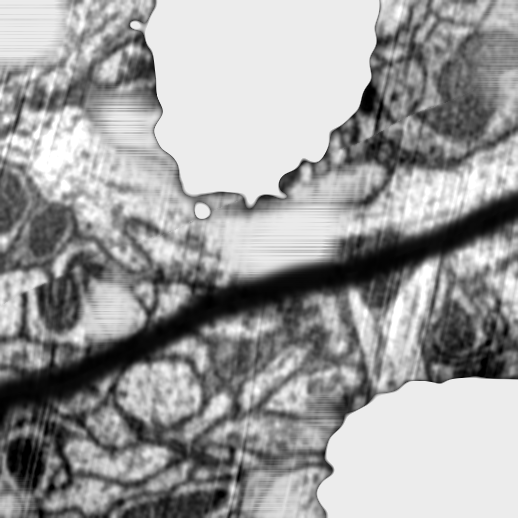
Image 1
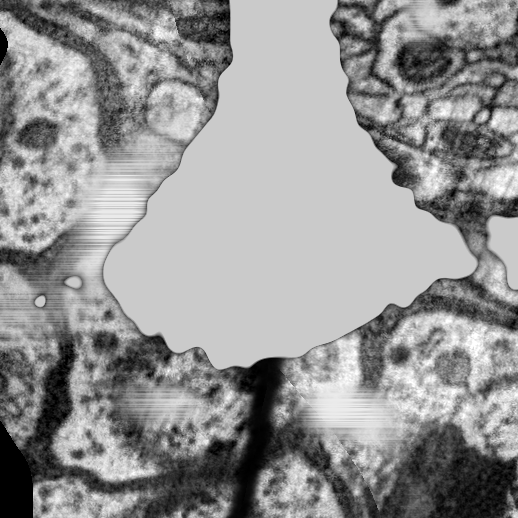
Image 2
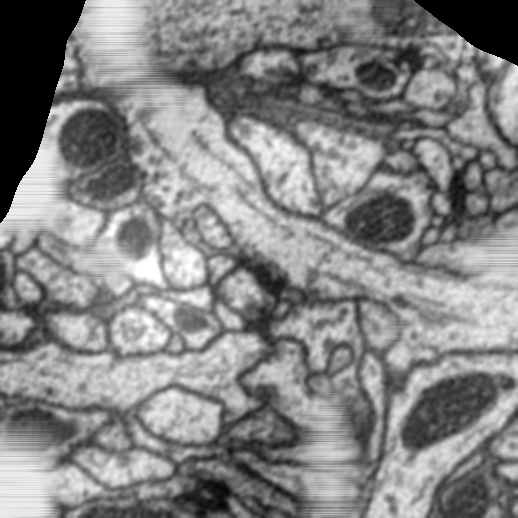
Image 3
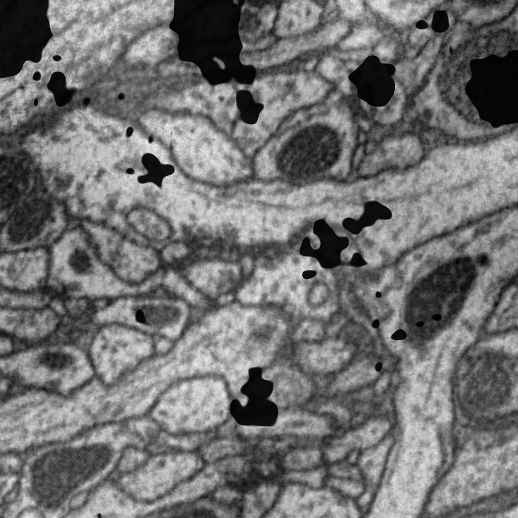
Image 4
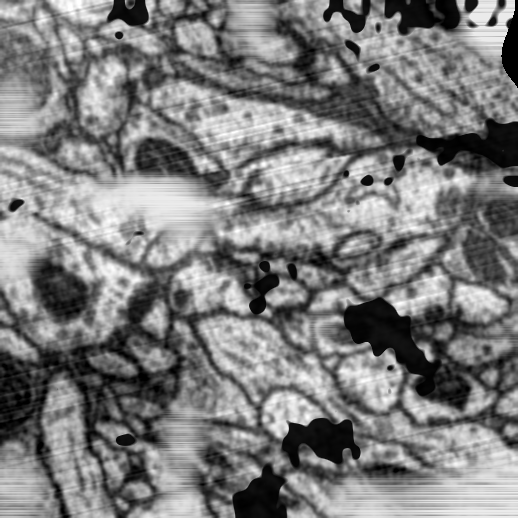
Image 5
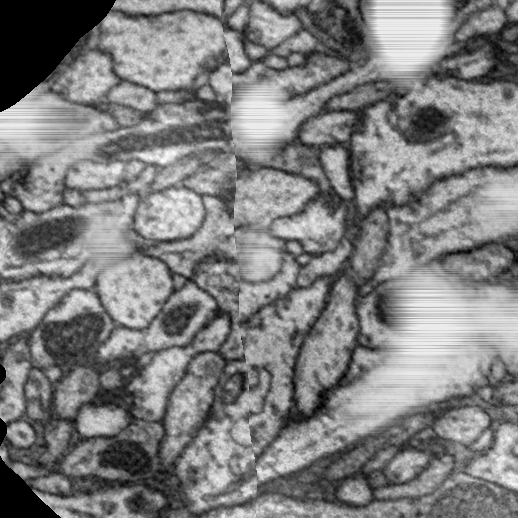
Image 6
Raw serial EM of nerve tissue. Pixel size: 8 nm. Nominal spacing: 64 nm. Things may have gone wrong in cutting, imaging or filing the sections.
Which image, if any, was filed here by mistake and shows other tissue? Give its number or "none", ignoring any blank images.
2

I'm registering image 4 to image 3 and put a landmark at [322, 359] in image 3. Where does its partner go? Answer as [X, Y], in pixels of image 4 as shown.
[302, 303]

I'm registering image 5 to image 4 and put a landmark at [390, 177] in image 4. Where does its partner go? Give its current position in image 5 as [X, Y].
[86, 185]

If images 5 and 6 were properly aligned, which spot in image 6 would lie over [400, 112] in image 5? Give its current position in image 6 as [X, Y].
[270, 505]

